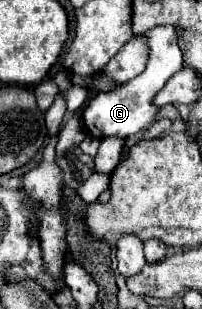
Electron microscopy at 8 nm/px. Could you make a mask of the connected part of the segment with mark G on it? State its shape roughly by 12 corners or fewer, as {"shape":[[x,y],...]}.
{"shape":[[173,26],[143,32],[145,72],[83,110],[97,138],[153,124],[153,96],[183,68]]}

